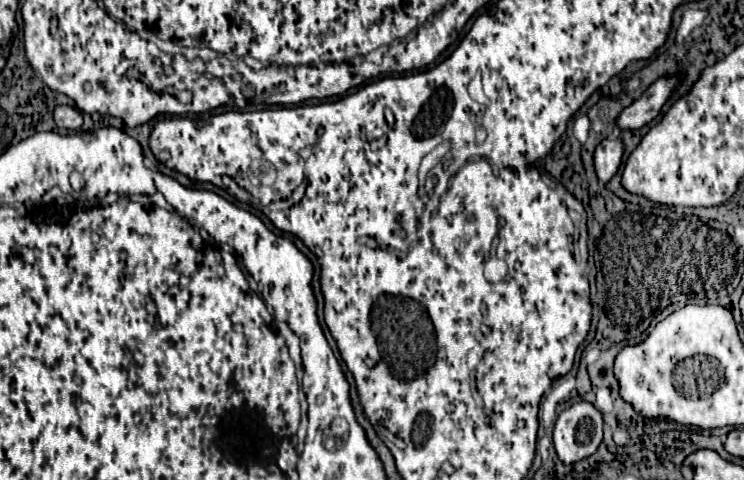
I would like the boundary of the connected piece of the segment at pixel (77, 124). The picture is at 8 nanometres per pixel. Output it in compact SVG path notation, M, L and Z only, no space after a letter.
M58 105L54 109L54 121L62 129L80 129L82 127L82 113L70 105Z

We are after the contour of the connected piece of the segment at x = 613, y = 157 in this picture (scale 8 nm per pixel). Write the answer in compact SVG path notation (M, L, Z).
M608 137L600 141L598 147L594 149L594 167L602 183L612 179L612 175L620 167L620 161L622 161L622 143L616 137Z

